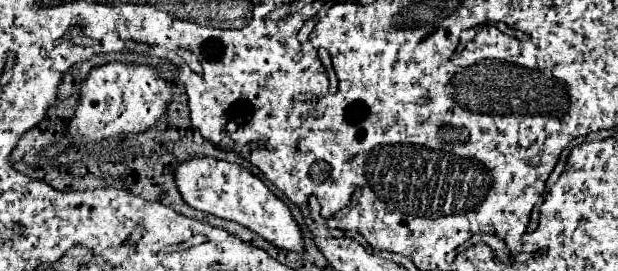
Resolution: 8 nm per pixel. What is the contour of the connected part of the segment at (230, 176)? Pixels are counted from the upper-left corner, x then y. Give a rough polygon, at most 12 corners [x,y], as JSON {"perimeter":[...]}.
{"perimeter":[[215,157],[175,167],[193,209],[305,253],[289,207],[245,167]]}

